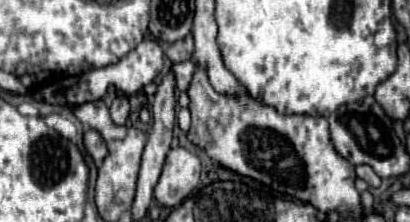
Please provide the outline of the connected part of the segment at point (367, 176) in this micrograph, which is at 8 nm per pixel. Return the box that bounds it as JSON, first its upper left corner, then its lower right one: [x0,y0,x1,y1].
[356,164,380,186]

